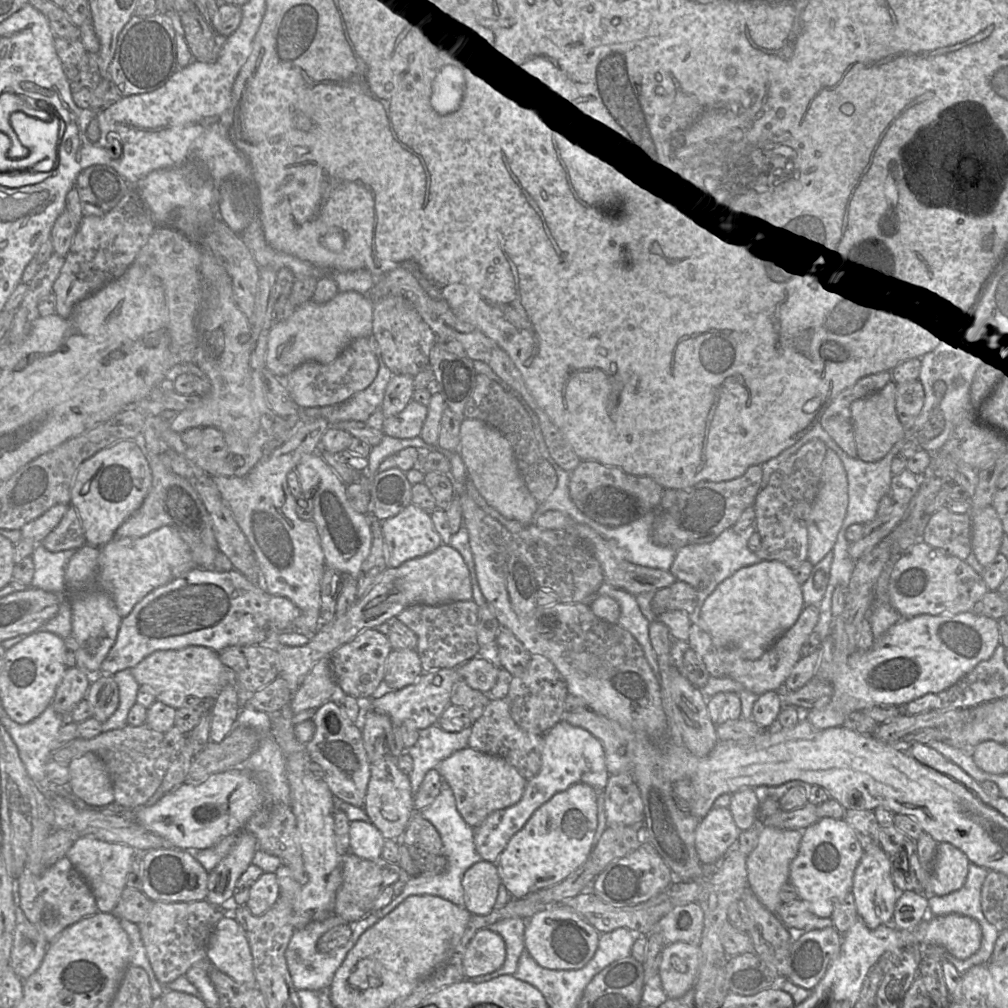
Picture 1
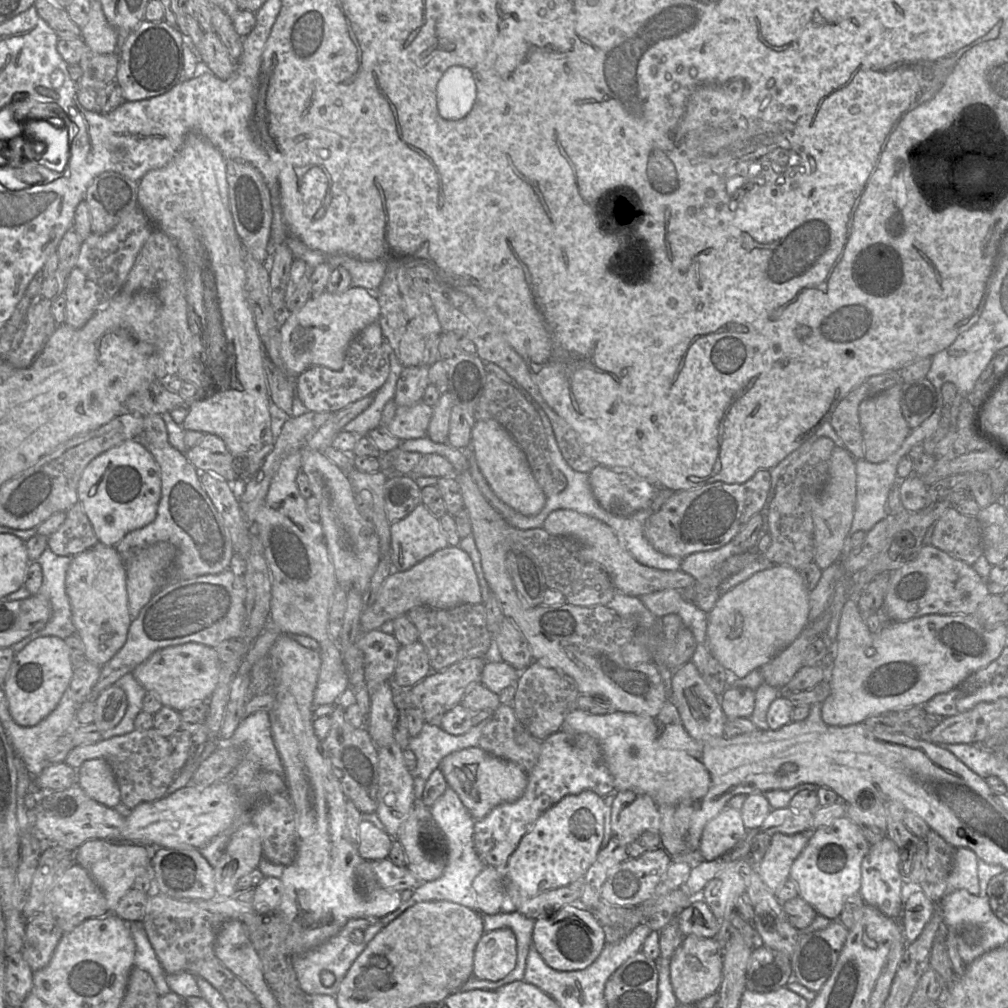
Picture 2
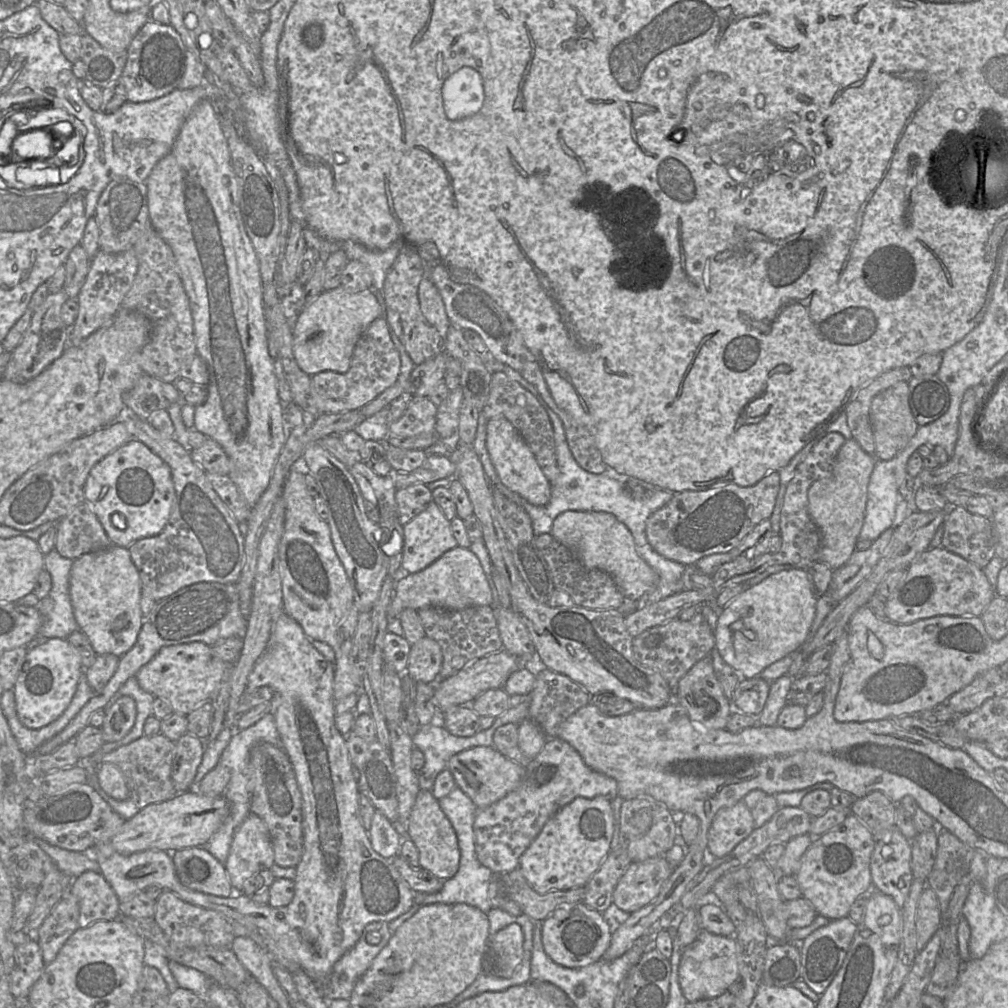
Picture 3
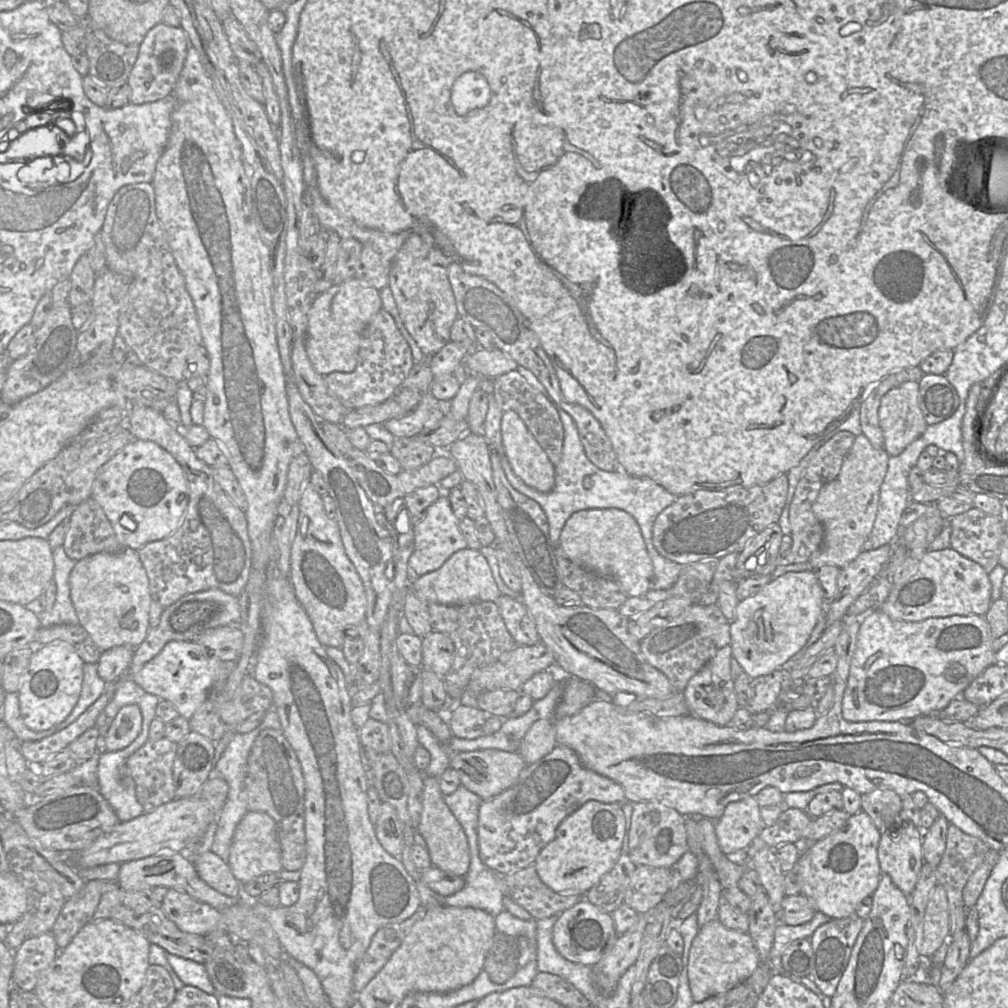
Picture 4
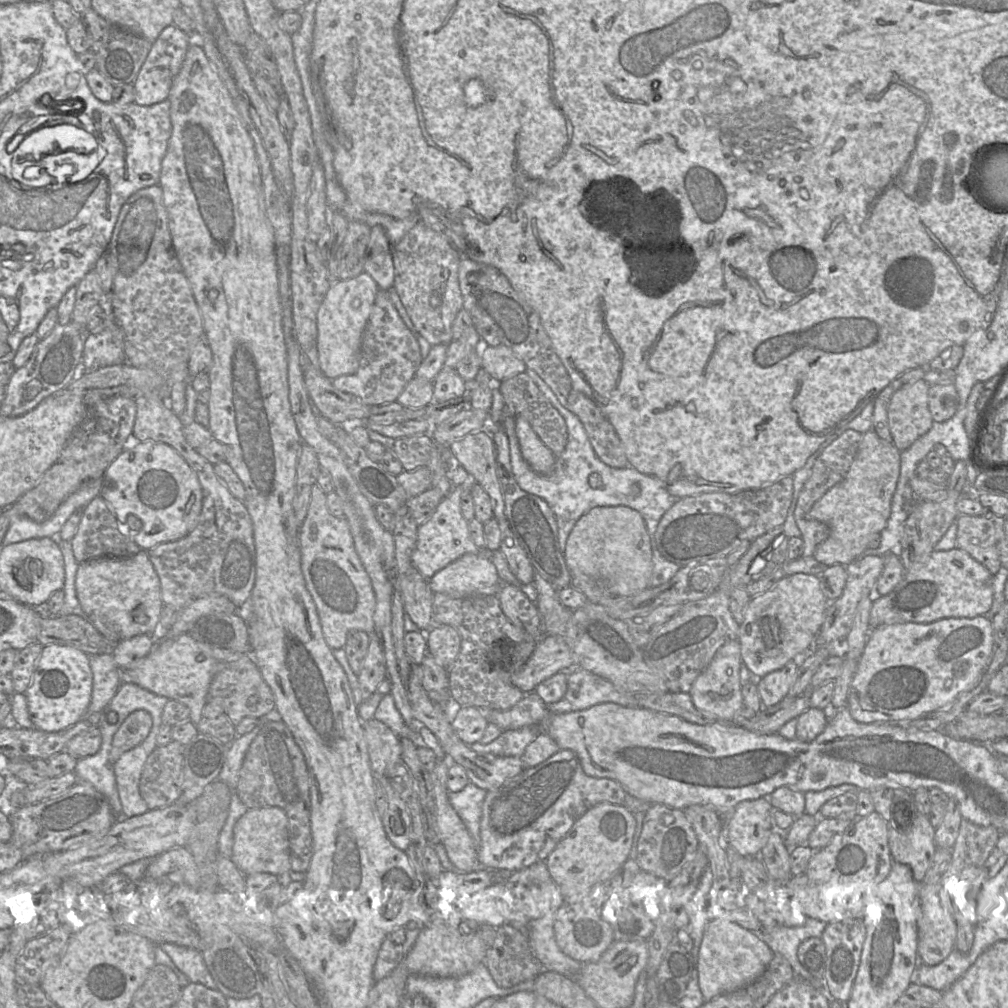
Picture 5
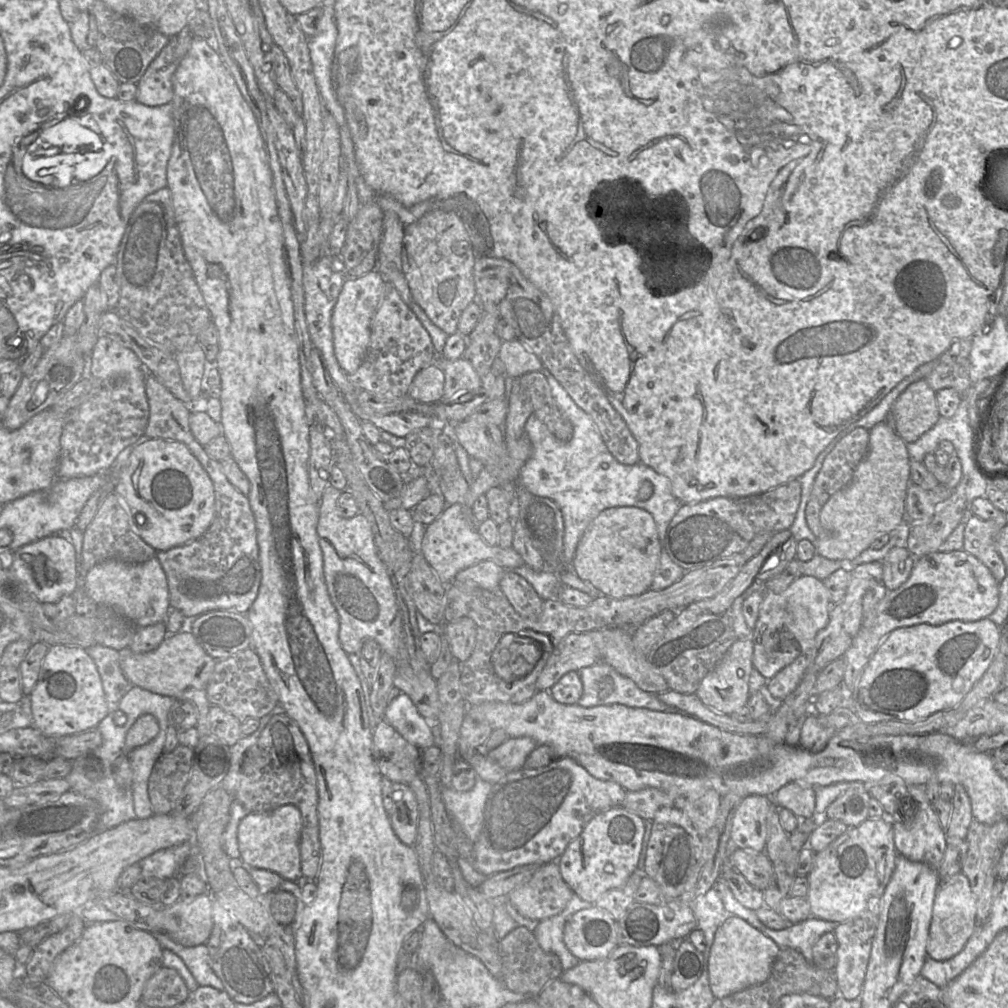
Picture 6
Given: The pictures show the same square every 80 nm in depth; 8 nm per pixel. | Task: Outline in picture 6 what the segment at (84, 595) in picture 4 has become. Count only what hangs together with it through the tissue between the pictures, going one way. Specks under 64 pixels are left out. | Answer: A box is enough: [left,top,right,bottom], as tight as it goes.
[85,557,170,628]

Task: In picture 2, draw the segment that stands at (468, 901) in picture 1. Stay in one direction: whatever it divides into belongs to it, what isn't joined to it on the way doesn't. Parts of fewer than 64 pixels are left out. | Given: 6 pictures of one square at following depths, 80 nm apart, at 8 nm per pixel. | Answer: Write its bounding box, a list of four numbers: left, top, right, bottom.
[473,865,515,915]

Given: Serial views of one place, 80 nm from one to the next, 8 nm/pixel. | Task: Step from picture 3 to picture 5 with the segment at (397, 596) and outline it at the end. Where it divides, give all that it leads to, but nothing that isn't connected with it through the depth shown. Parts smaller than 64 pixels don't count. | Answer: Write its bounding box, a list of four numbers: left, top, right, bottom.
[429,553,501,597]

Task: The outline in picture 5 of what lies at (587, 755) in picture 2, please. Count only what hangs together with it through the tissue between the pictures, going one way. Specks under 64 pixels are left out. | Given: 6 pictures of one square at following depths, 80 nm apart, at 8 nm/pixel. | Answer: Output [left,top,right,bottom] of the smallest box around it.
[479,749,626,872]

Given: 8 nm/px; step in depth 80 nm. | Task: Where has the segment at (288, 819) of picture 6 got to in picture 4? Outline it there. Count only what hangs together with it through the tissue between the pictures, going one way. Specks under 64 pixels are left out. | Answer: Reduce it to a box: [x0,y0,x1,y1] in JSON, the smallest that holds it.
[227,811,283,885]

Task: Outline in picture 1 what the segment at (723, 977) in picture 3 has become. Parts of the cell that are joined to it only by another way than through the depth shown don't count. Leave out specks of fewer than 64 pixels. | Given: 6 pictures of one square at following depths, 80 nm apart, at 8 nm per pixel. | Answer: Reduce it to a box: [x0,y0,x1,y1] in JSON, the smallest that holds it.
[658,942,700,998]

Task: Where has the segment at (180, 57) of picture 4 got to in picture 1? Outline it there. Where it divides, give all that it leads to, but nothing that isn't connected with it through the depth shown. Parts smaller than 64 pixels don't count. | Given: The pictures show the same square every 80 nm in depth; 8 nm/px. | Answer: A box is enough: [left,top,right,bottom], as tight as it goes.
[108,12,180,97]

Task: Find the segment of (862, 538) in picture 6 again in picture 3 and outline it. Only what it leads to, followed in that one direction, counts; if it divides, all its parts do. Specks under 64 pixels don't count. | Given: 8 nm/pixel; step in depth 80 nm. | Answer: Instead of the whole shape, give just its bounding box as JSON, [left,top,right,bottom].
[808,438,876,570]

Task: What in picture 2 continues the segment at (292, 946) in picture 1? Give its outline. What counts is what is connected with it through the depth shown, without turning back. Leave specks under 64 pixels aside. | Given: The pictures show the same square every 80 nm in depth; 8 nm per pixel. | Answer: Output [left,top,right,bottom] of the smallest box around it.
[292,891,416,996]

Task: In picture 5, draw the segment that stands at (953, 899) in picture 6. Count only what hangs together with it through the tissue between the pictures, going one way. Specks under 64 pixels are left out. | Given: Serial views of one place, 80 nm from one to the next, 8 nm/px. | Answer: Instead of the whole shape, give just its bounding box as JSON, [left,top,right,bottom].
[918,883,957,965]

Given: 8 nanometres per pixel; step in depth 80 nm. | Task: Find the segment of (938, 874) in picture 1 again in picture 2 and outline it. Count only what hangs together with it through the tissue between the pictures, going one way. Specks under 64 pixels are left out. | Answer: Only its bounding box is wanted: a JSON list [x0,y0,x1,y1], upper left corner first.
[947,848,986,897]

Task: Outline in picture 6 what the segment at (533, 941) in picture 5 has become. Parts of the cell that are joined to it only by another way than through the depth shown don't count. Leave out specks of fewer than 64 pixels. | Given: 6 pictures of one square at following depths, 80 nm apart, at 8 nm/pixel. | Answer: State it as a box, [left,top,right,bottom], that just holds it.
[532,894,595,971]

